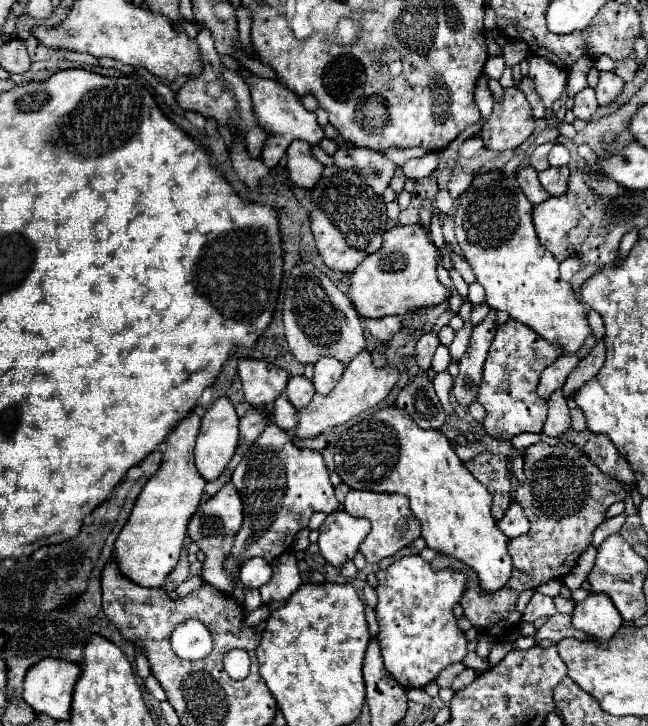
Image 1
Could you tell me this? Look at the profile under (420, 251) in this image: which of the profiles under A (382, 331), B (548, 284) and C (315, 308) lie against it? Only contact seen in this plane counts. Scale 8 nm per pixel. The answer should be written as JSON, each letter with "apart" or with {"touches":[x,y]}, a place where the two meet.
{"A":{"touches":[383,317]},"B":"apart","C":{"touches":[353,307]}}

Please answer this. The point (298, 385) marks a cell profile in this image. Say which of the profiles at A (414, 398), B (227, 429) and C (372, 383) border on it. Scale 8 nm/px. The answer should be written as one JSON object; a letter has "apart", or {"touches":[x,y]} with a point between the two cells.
{"A":"apart","B":"apart","C":{"touches":[308,403]}}

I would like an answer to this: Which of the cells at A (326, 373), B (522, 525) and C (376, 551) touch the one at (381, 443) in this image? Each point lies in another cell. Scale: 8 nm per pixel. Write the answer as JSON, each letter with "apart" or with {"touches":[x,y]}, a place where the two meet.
{"A":"apart","B":{"touches":[502,531]},"C":{"touches":[394,493]}}

